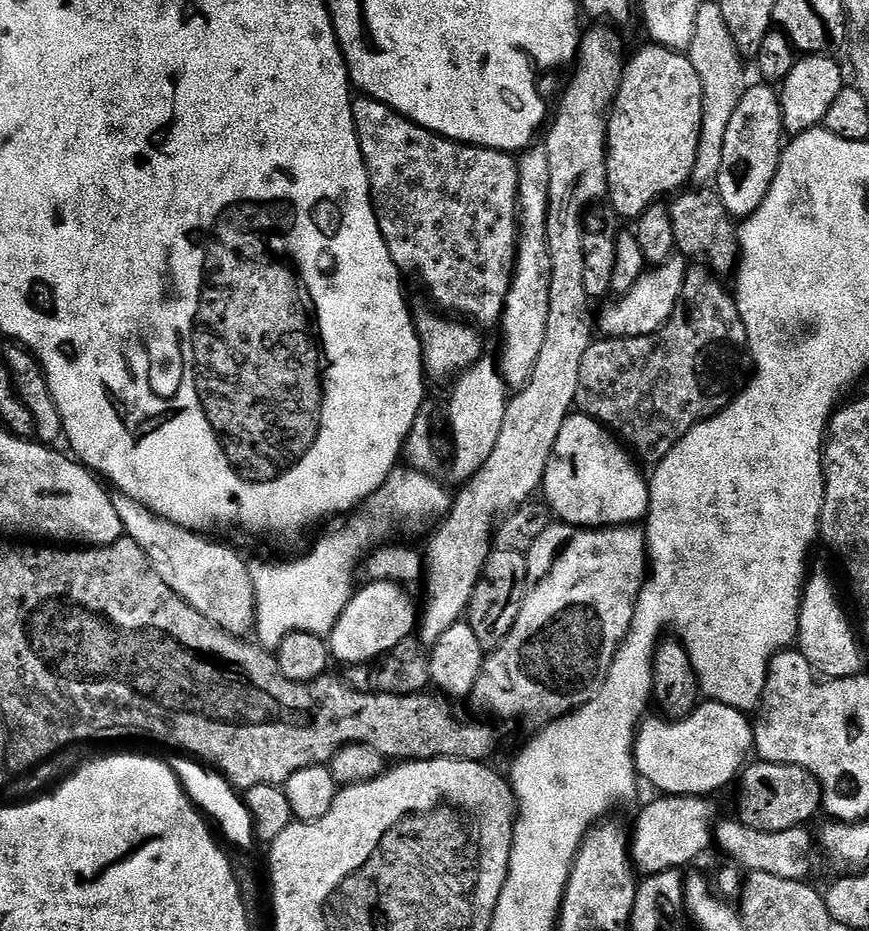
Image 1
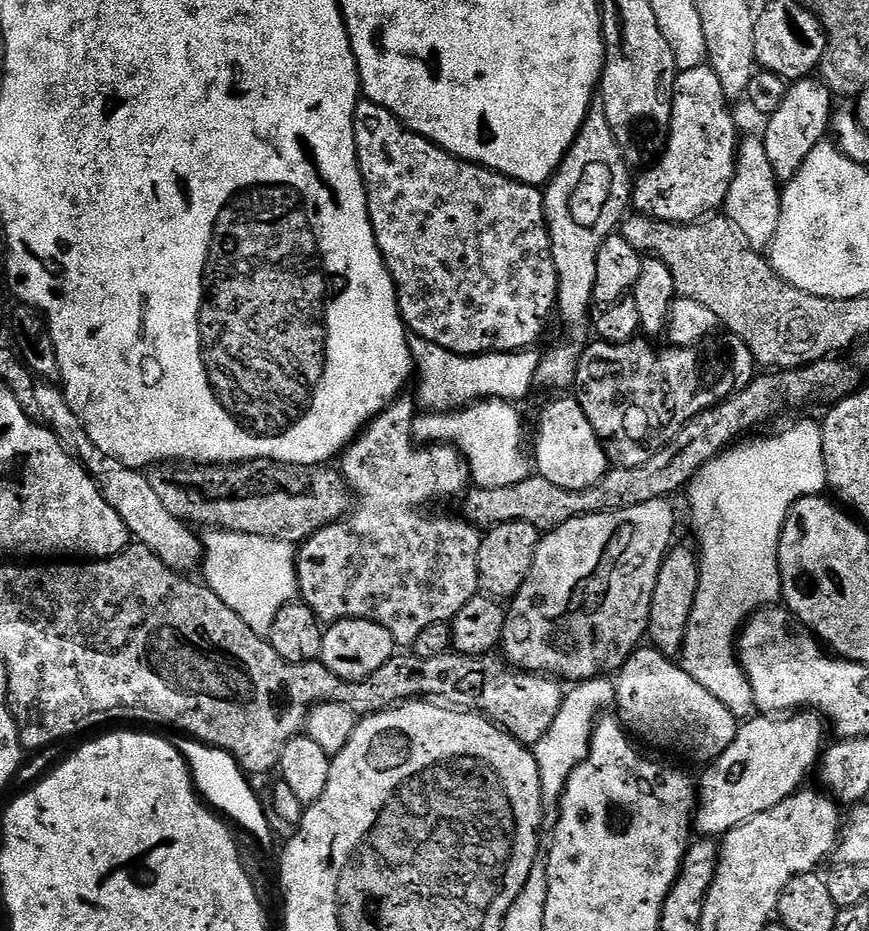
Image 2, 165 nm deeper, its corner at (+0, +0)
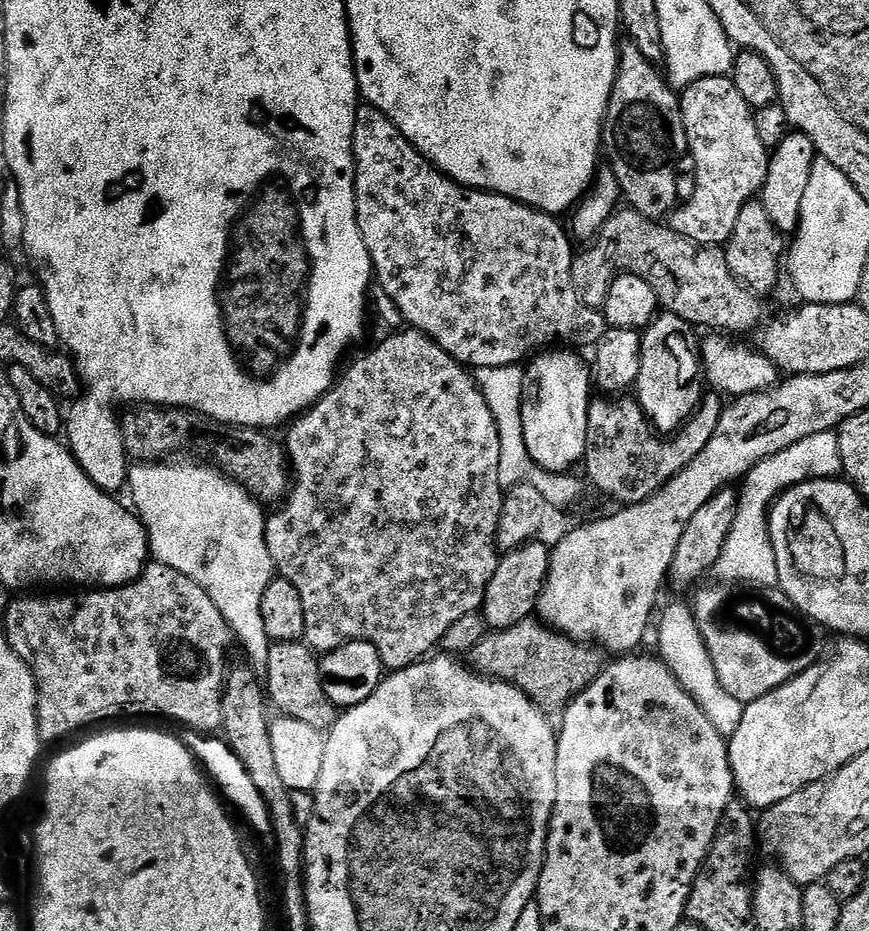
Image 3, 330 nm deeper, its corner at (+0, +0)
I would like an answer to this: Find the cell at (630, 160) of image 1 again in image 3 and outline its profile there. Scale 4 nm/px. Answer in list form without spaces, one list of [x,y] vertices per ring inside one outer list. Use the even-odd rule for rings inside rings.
[[[731,75],[707,76],[694,81],[688,88],[683,89],[680,109],[684,115],[684,129],[688,135],[691,155],[694,154],[700,159],[704,169],[700,172],[700,189],[672,213],[670,227],[673,232],[686,237],[694,244],[724,246],[734,234],[734,222],[738,222],[738,214],[742,214],[745,206],[755,197],[752,195],[755,192],[757,195],[763,189],[770,152],[762,139],[758,138],[753,109],[746,102],[746,98],[742,98]]]

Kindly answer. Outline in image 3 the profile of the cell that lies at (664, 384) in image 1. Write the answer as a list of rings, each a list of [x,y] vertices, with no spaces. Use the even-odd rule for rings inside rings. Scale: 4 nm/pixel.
[[[708,394],[700,402],[696,413],[671,438],[661,438],[646,418],[642,406],[635,398],[593,399],[588,405],[586,450],[582,468],[588,471],[587,479],[604,496],[617,500],[617,505],[637,504],[650,498],[666,482],[686,470],[702,450],[706,450],[714,430],[726,407],[719,395]]]

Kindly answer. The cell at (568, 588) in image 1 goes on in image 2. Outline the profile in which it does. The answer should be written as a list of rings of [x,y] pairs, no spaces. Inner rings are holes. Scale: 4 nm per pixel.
[[[667,499],[655,500],[654,502],[642,502],[642,506],[634,506],[633,508],[627,508],[626,510],[618,510],[617,512],[603,512],[602,514],[590,514],[589,516],[575,516],[573,520],[566,522],[562,526],[558,526],[553,530],[553,532],[543,533],[540,538],[540,544],[536,547],[536,553],[534,554],[534,566],[530,566],[530,574],[526,578],[526,582],[522,587],[520,587],[518,594],[512,597],[510,601],[510,607],[512,607],[512,609],[509,607],[506,612],[504,633],[500,639],[500,648],[502,649],[503,659],[507,661],[511,667],[518,668],[522,672],[538,672],[546,676],[559,678],[564,682],[583,682],[586,680],[594,680],[608,674],[604,672],[612,674],[619,670],[626,662],[626,658],[635,650],[635,648],[641,647],[642,641],[645,639],[648,631],[648,619],[650,618],[650,598],[654,598],[654,586],[658,582],[658,570],[662,570],[664,557],[668,555],[674,543],[674,537],[672,537],[672,535],[676,532],[676,512],[668,504],[671,503],[669,503]]]

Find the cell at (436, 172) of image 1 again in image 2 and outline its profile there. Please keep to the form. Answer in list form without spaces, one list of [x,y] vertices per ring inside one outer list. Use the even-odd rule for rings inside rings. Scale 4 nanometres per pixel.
[[[367,98],[361,99],[354,110],[354,142],[356,143],[356,160],[360,163],[360,173],[368,195],[368,217],[376,235],[376,245],[380,247],[380,253],[384,256],[384,262],[388,265],[388,273],[391,274],[396,287],[396,301],[400,307],[400,317],[404,319],[408,331],[417,332],[427,341],[442,346],[445,350],[453,351],[454,354],[464,356],[531,349],[548,324],[547,316],[556,312],[556,295],[558,294],[558,270],[554,266],[548,223],[544,217],[543,191],[537,185],[512,180],[500,172],[483,168],[481,164],[459,160],[425,136],[411,132],[394,113]]]

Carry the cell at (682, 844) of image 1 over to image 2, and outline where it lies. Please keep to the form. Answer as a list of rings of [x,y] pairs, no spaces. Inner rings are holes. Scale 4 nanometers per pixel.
[[[811,710],[783,718],[760,714],[745,719],[737,727],[734,742],[705,767],[708,769],[704,777],[698,780],[695,831],[704,838],[723,837],[734,826],[754,818],[754,814],[762,814],[762,810],[770,810],[770,806],[778,806],[778,802],[801,791],[800,783],[811,768],[813,771],[817,767],[822,755],[824,728],[826,732],[825,721]]]

